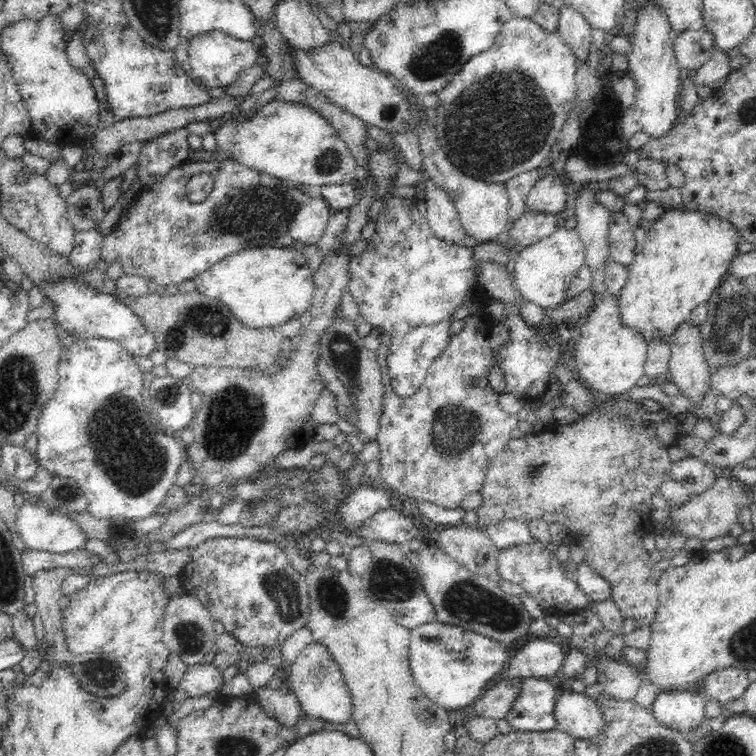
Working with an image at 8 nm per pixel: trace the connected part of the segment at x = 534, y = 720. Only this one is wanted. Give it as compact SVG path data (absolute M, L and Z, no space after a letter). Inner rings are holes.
M534 677L522 679L521 683L521 693L505 716L506 722L516 732L546 732L556 728L556 686L547 679Z

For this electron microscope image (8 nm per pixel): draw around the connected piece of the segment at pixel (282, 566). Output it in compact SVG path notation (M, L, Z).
M252 537L210 538L191 552L191 560L180 574L185 594L195 596L208 609L210 616L222 623L226 633L244 646L276 648L294 632L308 623L310 616L309 590L305 576L290 564L286 552L272 542Z

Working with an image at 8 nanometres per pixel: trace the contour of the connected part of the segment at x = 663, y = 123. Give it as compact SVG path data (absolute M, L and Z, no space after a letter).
M650 2L643 6L638 12L637 20L636 31L632 42L632 52L628 57L628 69L626 73L635 83L637 91L634 104L629 106L629 109L623 109L618 118L619 126L622 129L621 136L623 142L627 145L628 140L636 132L646 132L646 134L650 134L650 136L656 139L666 136L666 134L674 128L675 123L682 118L680 108L678 104L676 104L678 88L681 88L682 84L682 71L674 52L673 44L675 37L670 23L668 23L668 17L666 17L666 13L659 8L658 3Z

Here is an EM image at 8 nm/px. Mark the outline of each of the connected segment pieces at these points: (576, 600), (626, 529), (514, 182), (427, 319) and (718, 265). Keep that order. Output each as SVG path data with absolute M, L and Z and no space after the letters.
M535 539L526 543L510 549L500 549L497 573L501 578L520 584L526 594L536 598L546 614L570 617L579 609L584 609L590 600L575 581L575 577L563 572L556 558L554 545L544 546L542 542Z
M601 398L598 408L592 409L582 420L564 425L553 423L552 426L546 427L537 433L532 432L531 434L525 434L521 438L510 439L508 444L490 461L488 470L486 471L486 480L484 480L483 488L480 491L482 504L475 511L476 515L478 515L478 521L475 526L484 529L504 520L524 520L526 522L534 520L534 518L542 518L546 522L561 523L567 527L567 531L572 533L580 533L582 536L580 536L580 540L576 544L582 545L582 548L586 550L584 552L586 554L586 563L594 572L597 572L604 580L607 580L607 583L611 586L611 599L618 605L618 608L625 617L631 616L636 620L636 630L638 630L638 628L644 628L644 626L650 627L651 622L656 616L659 605L659 589L657 588L657 584L661 577L661 571L656 568L656 562L652 560L651 554L642 547L644 528L640 528L640 526L646 526L644 520L647 519L647 516L640 514L640 512L649 512L652 509L651 498L653 494L660 490L662 484L673 480L671 477L671 466L673 464L670 461L670 457L668 457L668 447L662 444L662 441L655 434L653 423L641 418L637 413L636 405L636 400L614 402L612 399Z
M535 168L528 172L521 172L505 182L507 195L509 196L510 222L515 221L524 212L526 198L530 190L536 186L545 172L540 168Z
M420 195L410 198L388 196L375 223L377 229L368 240L366 250L349 260L347 286L363 319L373 328L381 326L391 336L387 365L393 391L398 396L412 396L424 382L430 365L450 342L453 312L470 302L472 296L480 296L482 291L476 281L473 249L440 240L432 232L427 221L425 199Z
M680 206L663 208L653 225L646 228L642 250L628 265L628 280L619 295L619 315L623 325L638 331L647 343L660 336L670 341L676 328L689 320L691 312L700 304L710 301L721 278L729 270L732 259L739 253L737 242L740 239L738 229L729 220L697 210L688 211Z

